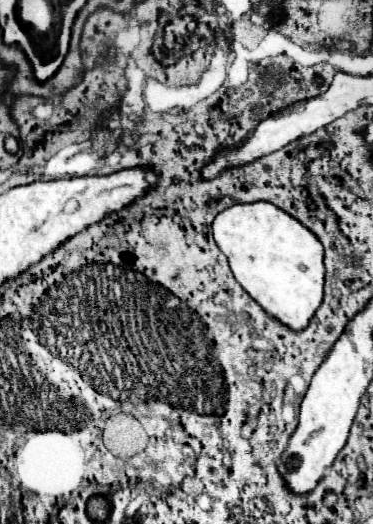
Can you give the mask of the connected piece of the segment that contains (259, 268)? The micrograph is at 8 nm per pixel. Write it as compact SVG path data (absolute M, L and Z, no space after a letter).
M253 201L253 203L235 203L221 213L215 215L213 221L213 239L221 253L227 257L229 267L237 283L249 293L249 297L263 309L267 315L283 323L291 331L303 331L315 311L323 301L323 279L325 279L325 263L323 263L323 245L317 235L307 229L299 219L283 211L281 207L269 201Z

